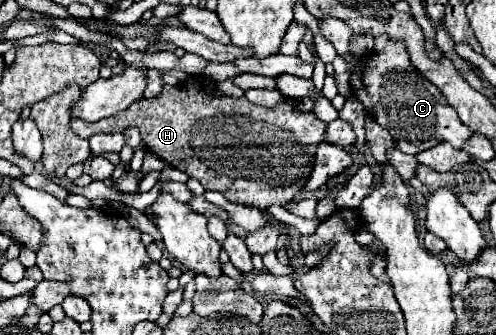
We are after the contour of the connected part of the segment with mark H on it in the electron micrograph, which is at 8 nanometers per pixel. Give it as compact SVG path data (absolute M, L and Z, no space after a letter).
M191 76L191 78L185 80L183 84L165 86L163 92L161 92L159 96L155 96L155 98L135 100L125 112L121 112L121 114L117 114L117 116L109 116L109 118L105 118L105 120L95 122L95 124L89 124L89 122L83 122L83 120L71 120L71 128L73 128L73 132L79 134L81 138L91 138L91 136L97 134L97 132L123 132L127 126L133 126L133 124L135 124L135 126L139 126L141 136L143 136L143 140L147 142L147 148L149 148L155 156L163 158L169 166L187 172L191 178L197 178L207 190L217 190L217 192L221 192L221 194L223 194L229 202L233 202L233 204L247 204L247 206L267 208L267 206L271 206L271 204L285 204L285 202L295 200L295 198L303 192L305 180L309 180L309 172L313 170L313 156L315 156L317 144L321 144L321 142L325 140L325 122L321 122L313 112L301 112L301 108L297 108L297 100L293 100L293 98L287 98L285 102L281 102L281 104L277 104L277 106L273 106L273 108L265 108L265 106L257 106L257 104L249 102L245 96L241 96L241 98L231 98L231 96L225 96L223 92L219 92L219 96L215 96L215 94L205 92L203 88L217 88L217 84L215 84L211 78L207 78L207 76Z

